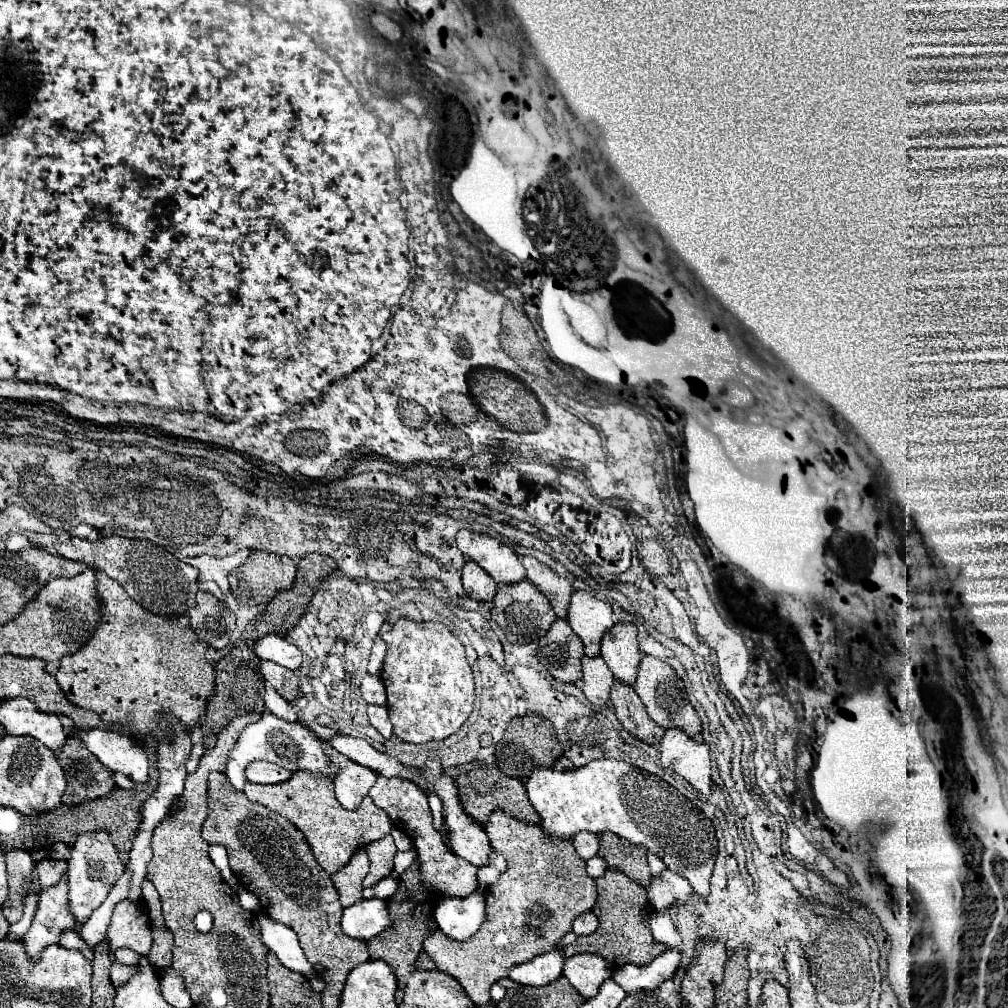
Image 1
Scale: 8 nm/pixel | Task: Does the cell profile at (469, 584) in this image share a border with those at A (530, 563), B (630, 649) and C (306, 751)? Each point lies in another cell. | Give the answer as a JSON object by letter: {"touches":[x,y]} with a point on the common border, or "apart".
{"A":"apart","B":"apart","C":"apart"}

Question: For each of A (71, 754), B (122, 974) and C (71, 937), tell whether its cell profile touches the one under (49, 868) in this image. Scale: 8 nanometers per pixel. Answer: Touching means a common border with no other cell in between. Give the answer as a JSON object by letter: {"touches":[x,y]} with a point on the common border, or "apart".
{"A":"apart","B":"apart","C":"apart"}

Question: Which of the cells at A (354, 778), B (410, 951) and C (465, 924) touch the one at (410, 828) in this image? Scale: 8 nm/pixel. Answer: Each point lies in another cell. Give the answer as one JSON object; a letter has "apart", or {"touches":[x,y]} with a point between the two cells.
{"A":{"touches":[373,785]},"B":{"touches":[422,884]},"C":{"touches":[460,897]}}

